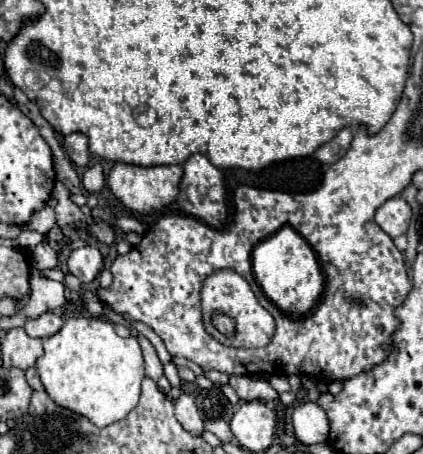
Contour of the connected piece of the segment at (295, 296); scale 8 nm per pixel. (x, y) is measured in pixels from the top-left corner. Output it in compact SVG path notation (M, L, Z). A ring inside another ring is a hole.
M284 226L280 232L276 232L266 242L260 242L256 246L256 258L252 258L252 268L256 274L256 280L264 294L286 314L290 316L306 316L320 300L324 292L324 274L320 270L320 264L316 260L314 250L310 244L294 232L290 226Z

